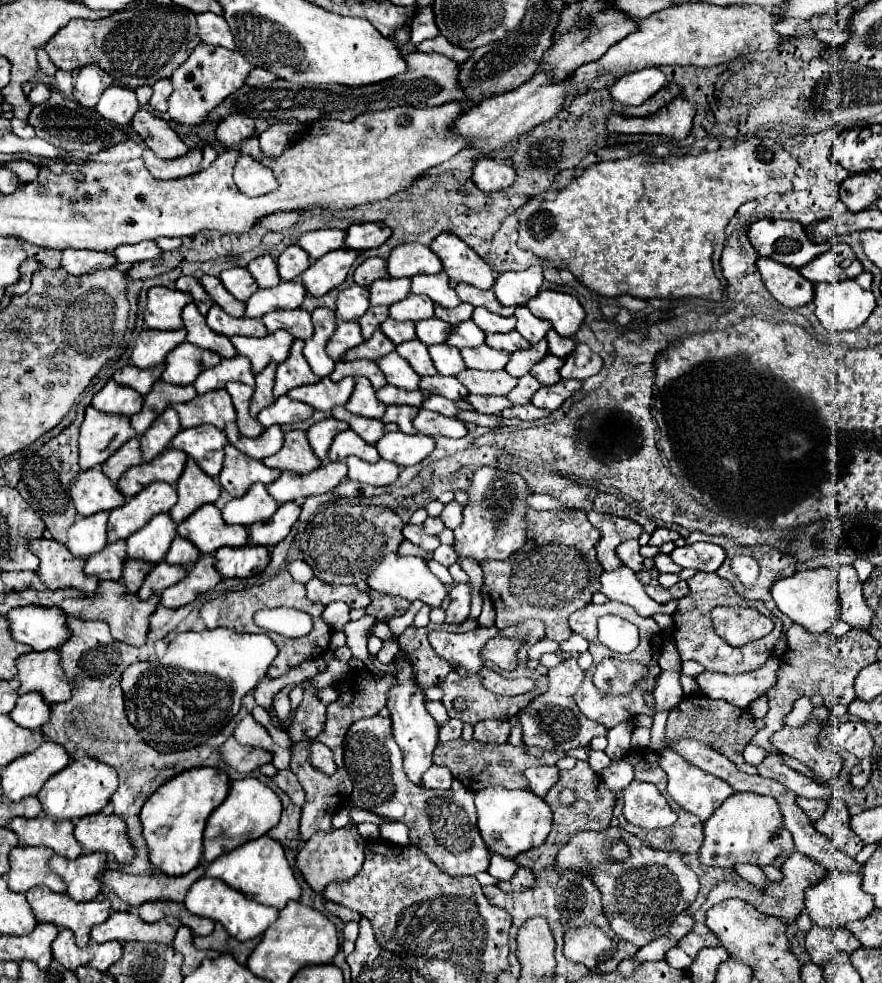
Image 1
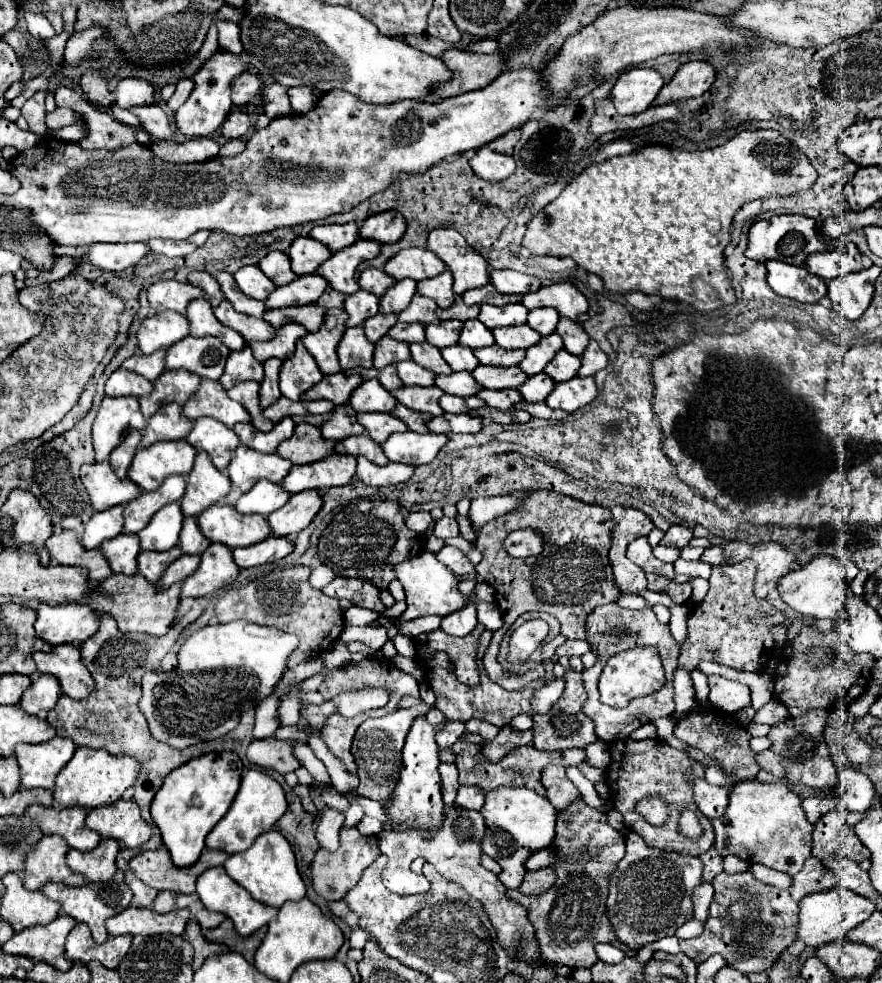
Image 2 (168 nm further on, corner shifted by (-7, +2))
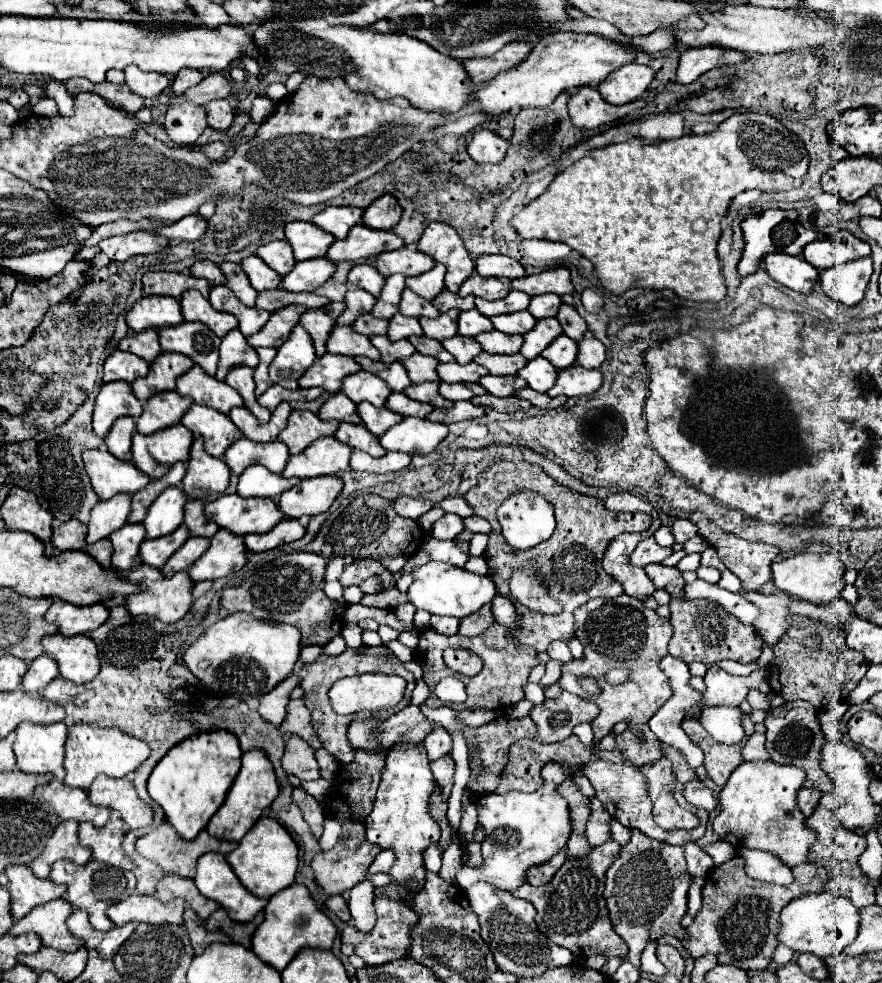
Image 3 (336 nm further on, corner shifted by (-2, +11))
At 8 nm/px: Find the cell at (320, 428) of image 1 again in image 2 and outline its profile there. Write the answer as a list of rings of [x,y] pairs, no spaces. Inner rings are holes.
[[[350,405],[334,407],[332,417],[320,427],[320,431],[322,431],[322,437],[334,439],[334,441],[364,433],[362,425],[358,425],[358,421],[356,421],[356,411],[352,411]]]

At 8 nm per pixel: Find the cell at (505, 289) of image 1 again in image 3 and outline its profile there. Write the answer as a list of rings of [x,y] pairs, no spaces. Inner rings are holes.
[[[487,254],[487,256],[479,256],[475,260],[475,270],[481,276],[497,276],[497,278],[523,278],[525,276],[525,268],[509,258],[509,256],[501,256],[501,254]]]

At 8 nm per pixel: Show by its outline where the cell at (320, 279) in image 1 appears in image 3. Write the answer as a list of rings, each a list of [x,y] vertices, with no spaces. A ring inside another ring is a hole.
[[[357,224],[349,230],[345,240],[335,240],[331,244],[325,258],[335,264],[343,260],[357,262],[357,260],[367,260],[369,256],[377,256],[387,250],[397,250],[401,246],[403,246],[401,238],[397,238],[393,232],[373,230],[363,224]]]

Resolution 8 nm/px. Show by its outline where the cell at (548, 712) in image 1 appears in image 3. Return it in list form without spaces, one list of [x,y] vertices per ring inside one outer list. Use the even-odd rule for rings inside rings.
[[[563,690],[557,698],[547,698],[543,704],[533,706],[529,716],[537,726],[537,738],[543,744],[553,744],[569,738],[577,724],[593,722],[597,714],[597,704]]]

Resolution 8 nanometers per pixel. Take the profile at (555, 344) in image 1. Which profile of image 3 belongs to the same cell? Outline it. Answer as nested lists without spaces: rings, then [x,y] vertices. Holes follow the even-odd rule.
[[[563,304],[563,306],[559,308],[557,320],[559,320],[559,324],[563,326],[563,334],[565,334],[565,336],[569,336],[569,338],[575,340],[575,342],[579,342],[579,340],[583,338],[585,330],[587,330],[587,324],[585,324],[585,320],[577,314],[577,310],[575,310],[573,306]]]

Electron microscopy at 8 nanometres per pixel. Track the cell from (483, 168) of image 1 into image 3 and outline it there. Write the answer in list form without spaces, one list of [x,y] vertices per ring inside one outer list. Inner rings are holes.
[[[477,130],[471,138],[471,144],[467,146],[469,156],[479,164],[497,164],[505,158],[509,148],[509,142],[501,136],[489,132],[489,130]]]

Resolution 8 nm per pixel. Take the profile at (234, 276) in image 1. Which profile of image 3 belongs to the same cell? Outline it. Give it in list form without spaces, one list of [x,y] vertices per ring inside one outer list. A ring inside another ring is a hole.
[[[249,256],[241,262],[241,268],[243,272],[247,274],[251,286],[257,290],[257,292],[263,292],[263,290],[273,290],[281,284],[281,276],[271,270],[259,256]]]

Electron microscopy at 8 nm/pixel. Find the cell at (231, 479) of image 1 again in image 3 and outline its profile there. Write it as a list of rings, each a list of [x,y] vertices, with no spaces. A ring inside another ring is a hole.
[[[239,438],[233,446],[225,452],[225,462],[237,476],[243,474],[245,468],[253,464],[265,466],[273,474],[281,474],[289,460],[289,450],[281,442],[265,442],[257,444],[247,438]]]

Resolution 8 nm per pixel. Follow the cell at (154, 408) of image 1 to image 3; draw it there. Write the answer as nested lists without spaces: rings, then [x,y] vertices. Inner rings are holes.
[[[163,352],[157,356],[157,360],[149,366],[149,374],[145,378],[137,378],[133,386],[133,394],[137,400],[149,400],[157,392],[175,390],[175,380],[189,372],[193,368],[193,362],[183,354]]]

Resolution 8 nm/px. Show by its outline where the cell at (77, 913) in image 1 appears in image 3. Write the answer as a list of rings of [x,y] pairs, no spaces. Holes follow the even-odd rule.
[[[59,860],[59,862],[53,864],[51,874],[49,874],[49,880],[55,882],[55,884],[67,886],[67,902],[73,908],[87,910],[91,926],[95,930],[101,930],[101,932],[113,928],[111,920],[105,914],[107,908],[111,904],[117,904],[117,902],[125,900],[127,896],[131,896],[135,892],[135,876],[133,876],[133,872],[129,872],[129,870],[115,870],[113,866],[101,864],[97,860],[91,860],[85,866],[77,866],[77,864],[69,862],[69,860]]]

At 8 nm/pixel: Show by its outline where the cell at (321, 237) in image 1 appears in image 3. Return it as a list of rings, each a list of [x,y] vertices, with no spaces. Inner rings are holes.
[[[331,206],[325,208],[323,212],[319,212],[317,216],[313,216],[313,224],[319,226],[321,230],[333,234],[337,240],[343,240],[347,236],[347,232],[361,222],[363,210],[361,208],[353,208],[353,206]]]

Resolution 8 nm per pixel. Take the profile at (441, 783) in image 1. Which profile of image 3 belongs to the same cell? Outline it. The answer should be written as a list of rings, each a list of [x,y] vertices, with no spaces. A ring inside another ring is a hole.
[[[447,754],[447,756],[441,756],[439,760],[433,760],[431,770],[433,770],[433,776],[437,780],[437,786],[441,790],[443,800],[449,800],[449,794],[453,788],[453,772],[455,772],[453,758]]]

